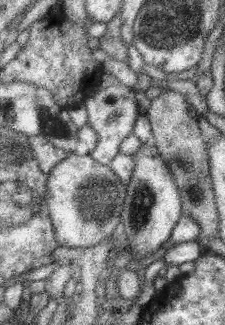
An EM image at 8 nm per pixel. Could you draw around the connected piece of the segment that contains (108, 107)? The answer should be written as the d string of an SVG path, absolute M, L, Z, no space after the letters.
M109 80L99 91L94 91L90 99L84 101L83 105L88 111L88 125L94 129L98 137L97 147L89 153L89 156L98 161L98 164L110 166L120 152L122 141L133 133L136 119L141 114L133 90L134 88L122 84L121 81Z

